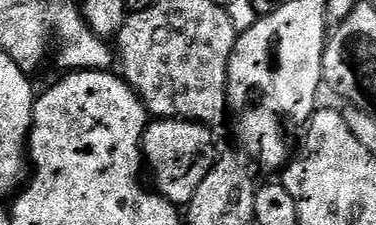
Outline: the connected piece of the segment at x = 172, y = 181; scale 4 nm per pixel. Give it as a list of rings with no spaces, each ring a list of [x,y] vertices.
[[[155,118],[148,121],[147,128],[141,135],[143,160],[146,169],[151,169],[151,174],[155,177],[154,189],[161,197],[168,198],[173,205],[183,208],[190,204],[197,192],[197,184],[201,184],[201,180],[205,180],[205,176],[214,168],[217,149],[215,150],[215,138],[211,134],[214,134],[212,127],[184,118]]]

